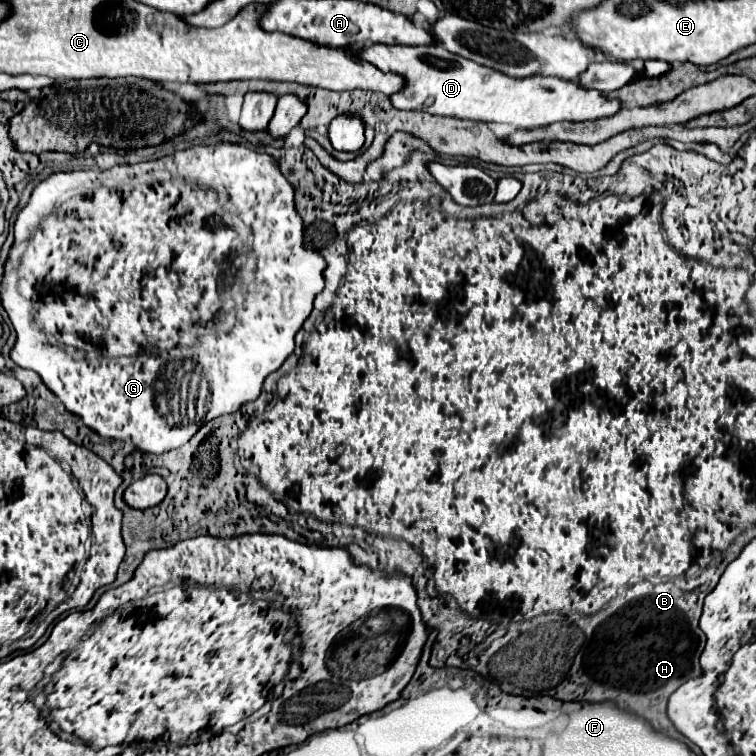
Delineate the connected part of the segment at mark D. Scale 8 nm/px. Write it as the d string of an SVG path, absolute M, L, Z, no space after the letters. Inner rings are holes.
M370 45L356 53L358 59L372 63L380 71L392 71L404 77L404 87L390 95L396 109L426 111L432 115L448 115L470 121L508 123L516 129L546 127L556 121L590 121L614 115L622 103L606 99L600 91L586 91L574 81L552 77L512 79L492 71L490 67L472 63L470 59L452 55L432 45Z

